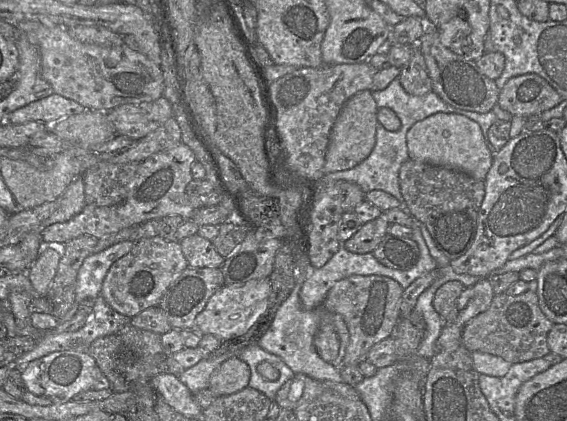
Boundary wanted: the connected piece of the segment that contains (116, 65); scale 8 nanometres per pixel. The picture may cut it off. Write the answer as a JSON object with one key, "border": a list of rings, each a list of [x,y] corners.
{"border":[[[23,20],[16,27],[26,34],[31,44],[38,48],[42,76],[50,83],[54,93],[72,99],[86,109],[110,111],[124,104],[154,102],[163,96],[164,77],[160,65],[148,59],[141,52],[131,50],[124,43],[114,47],[83,43],[70,36],[68,27],[45,25],[40,21]]]}

